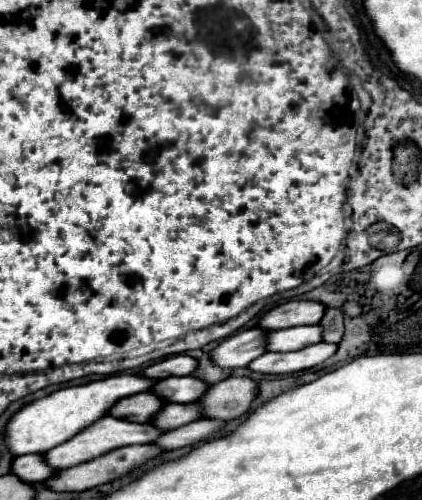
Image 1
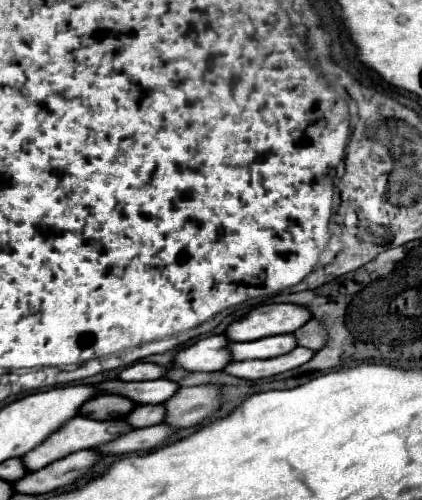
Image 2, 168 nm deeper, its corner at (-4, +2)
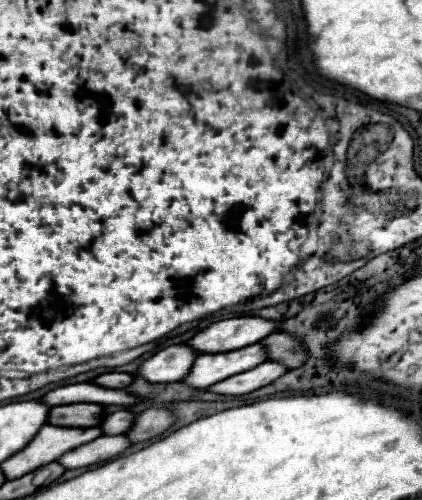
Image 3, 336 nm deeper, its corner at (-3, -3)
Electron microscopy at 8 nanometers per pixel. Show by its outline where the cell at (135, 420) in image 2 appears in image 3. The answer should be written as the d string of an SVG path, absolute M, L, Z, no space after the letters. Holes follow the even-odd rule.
M117 410L113 414L107 416L107 420L103 420L101 428L105 434L125 434L131 430L135 422L135 414L129 410Z

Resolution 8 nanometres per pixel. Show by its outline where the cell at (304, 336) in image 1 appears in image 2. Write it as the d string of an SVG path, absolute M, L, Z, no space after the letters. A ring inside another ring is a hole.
M290 333L264 337L248 343L232 343L228 351L232 351L232 361L244 361L244 359L270 359L284 355L296 347L296 339Z

